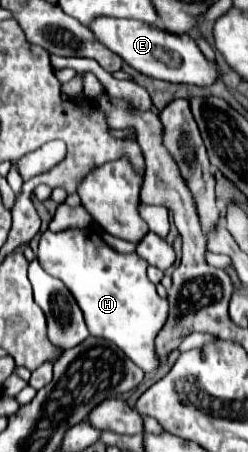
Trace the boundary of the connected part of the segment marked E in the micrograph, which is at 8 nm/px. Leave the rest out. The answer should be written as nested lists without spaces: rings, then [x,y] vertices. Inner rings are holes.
[[[97,17],[89,29],[95,33],[95,39],[103,43],[109,51],[119,55],[127,65],[137,69],[143,75],[165,79],[171,83],[187,83],[187,85],[211,85],[213,79],[219,77],[217,65],[209,63],[195,41],[185,35],[167,33],[155,25],[133,21],[133,19],[113,19],[113,17]]]

